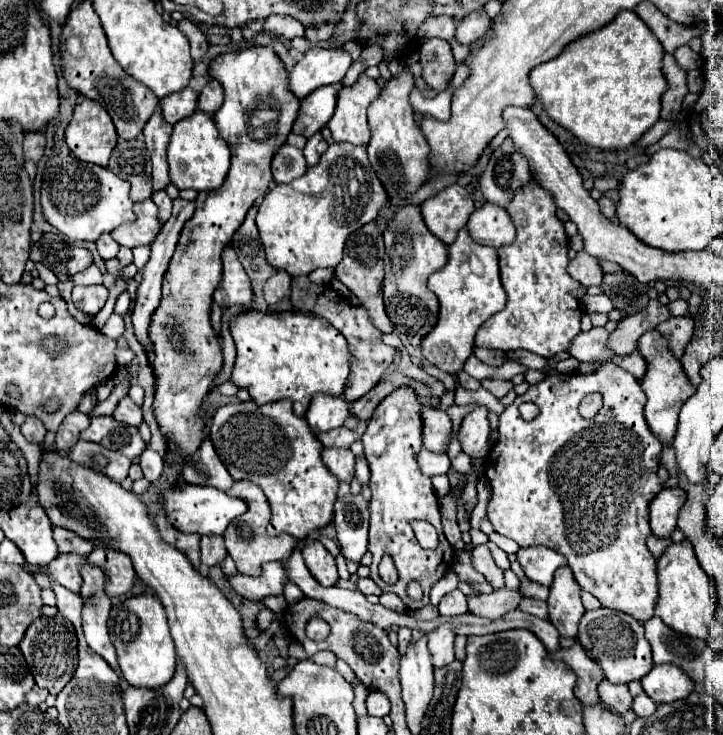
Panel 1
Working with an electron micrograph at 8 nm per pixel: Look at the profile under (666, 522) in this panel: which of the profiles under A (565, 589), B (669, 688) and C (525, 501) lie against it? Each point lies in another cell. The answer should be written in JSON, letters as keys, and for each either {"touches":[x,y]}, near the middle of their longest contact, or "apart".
{"A":"apart","B":"apart","C":{"touches":[648,509]}}

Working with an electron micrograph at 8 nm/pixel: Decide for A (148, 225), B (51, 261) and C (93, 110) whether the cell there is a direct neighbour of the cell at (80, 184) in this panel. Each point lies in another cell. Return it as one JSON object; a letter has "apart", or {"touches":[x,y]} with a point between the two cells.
{"A":{"touches":[127,223]},"B":{"touches":[68,237]},"C":{"touches":[88,161]}}

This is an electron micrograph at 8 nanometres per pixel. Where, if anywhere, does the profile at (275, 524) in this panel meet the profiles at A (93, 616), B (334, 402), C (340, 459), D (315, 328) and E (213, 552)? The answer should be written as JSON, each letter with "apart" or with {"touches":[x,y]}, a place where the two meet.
{"A":"apart","B":{"touches":[309,426]},"C":{"touches":[327,466]},"D":{"touches":[278,401]},"E":"apart"}

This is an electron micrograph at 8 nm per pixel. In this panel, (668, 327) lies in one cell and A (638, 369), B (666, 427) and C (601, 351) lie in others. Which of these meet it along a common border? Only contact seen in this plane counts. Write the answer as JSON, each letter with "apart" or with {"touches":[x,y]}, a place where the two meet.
{"A":"apart","B":{"touches":[669,343]},"C":"apart"}

